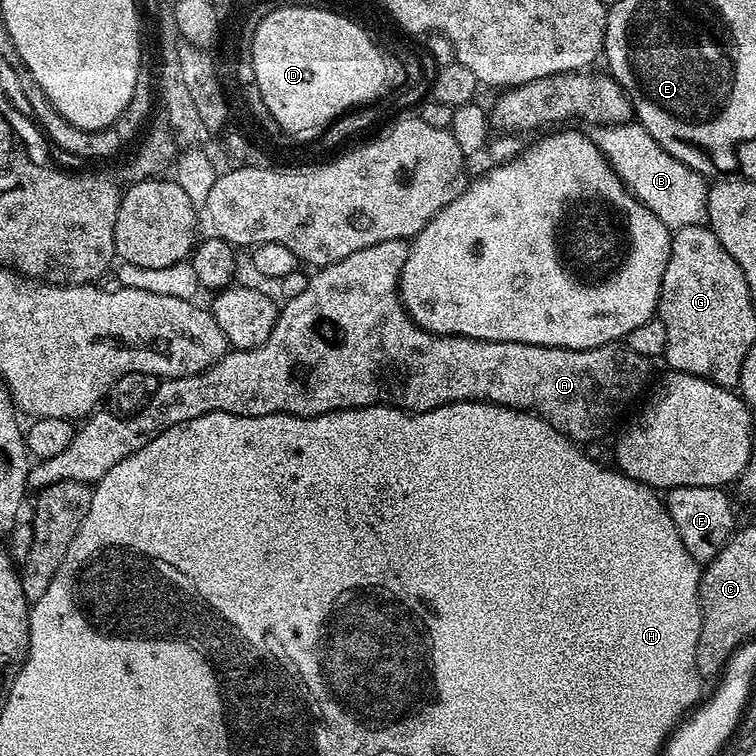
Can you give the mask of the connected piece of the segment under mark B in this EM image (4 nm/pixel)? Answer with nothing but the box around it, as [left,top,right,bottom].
[591,122,709,230]

